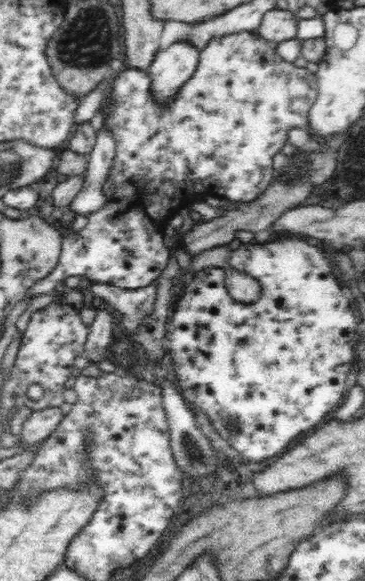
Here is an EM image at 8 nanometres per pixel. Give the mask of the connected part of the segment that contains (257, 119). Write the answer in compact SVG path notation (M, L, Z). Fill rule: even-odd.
M242 30L210 38L209 42L200 50L200 57L194 73L176 88L174 94L171 95L171 100L160 103L153 88L154 79L151 78L151 71L148 68L126 68L125 71L112 76L109 80L108 90L112 90L112 96L116 100L113 110L108 112L108 124L113 129L117 141L117 154L110 174L113 192L109 194L109 198L105 198L104 203L97 210L86 214L87 224L84 228L63 238L62 252L55 270L52 270L49 276L39 280L30 289L31 299L43 294L51 294L59 282L63 282L69 276L81 276L89 279L92 283L113 284L113 286L126 289L147 286L151 281L159 278L170 258L170 249L163 240L163 228L168 224L169 219L177 213L188 213L189 205L203 202L206 197L223 197L233 202L247 203L265 191L271 184L274 174L273 155L284 151L289 145L289 130L307 126L308 110L317 98L318 82L316 75L307 71L305 67L297 67L292 62L279 57L275 53L275 46L262 39L256 32Z

